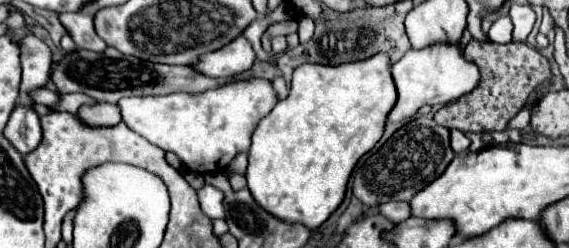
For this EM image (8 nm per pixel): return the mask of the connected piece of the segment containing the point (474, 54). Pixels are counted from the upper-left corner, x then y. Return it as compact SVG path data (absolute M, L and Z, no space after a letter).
M470 41L464 49L464 59L474 63L480 69L480 83L474 91L462 95L458 101L448 103L436 111L434 121L444 125L446 129L460 129L462 133L506 131L510 119L514 119L516 113L526 105L530 93L538 85L552 81L552 71L550 71L548 59L544 55L540 55L538 49L530 49L524 43L498 45L492 41L484 41L484 43Z

